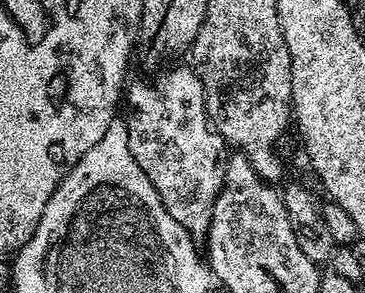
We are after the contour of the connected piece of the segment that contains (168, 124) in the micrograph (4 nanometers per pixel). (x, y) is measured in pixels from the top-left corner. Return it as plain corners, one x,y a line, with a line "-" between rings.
193,67
170,68
162,72
151,84
129,85
125,93
125,103
130,103
130,109
124,113
126,129
128,130
128,150
132,150
132,158
136,158
136,166
148,174
148,182
160,194
162,205
184,226
184,230
195,242
205,241
212,210
222,186
226,183
226,161
228,145
222,136
215,132
210,115
206,112
206,91
202,80

